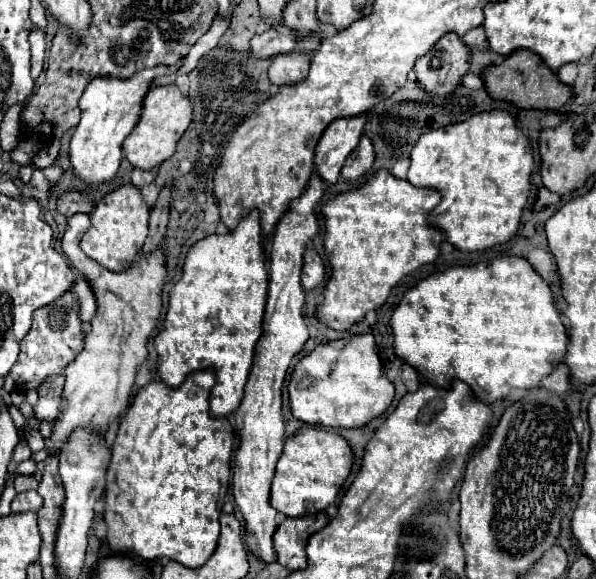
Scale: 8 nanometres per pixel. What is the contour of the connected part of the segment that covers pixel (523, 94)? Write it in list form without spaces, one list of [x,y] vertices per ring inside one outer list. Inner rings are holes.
[[[517,49],[507,55],[503,63],[485,67],[481,79],[493,99],[505,99],[523,109],[561,109],[571,99],[571,89],[557,79],[557,75],[541,61],[541,57],[537,57],[537,53],[527,49]]]

